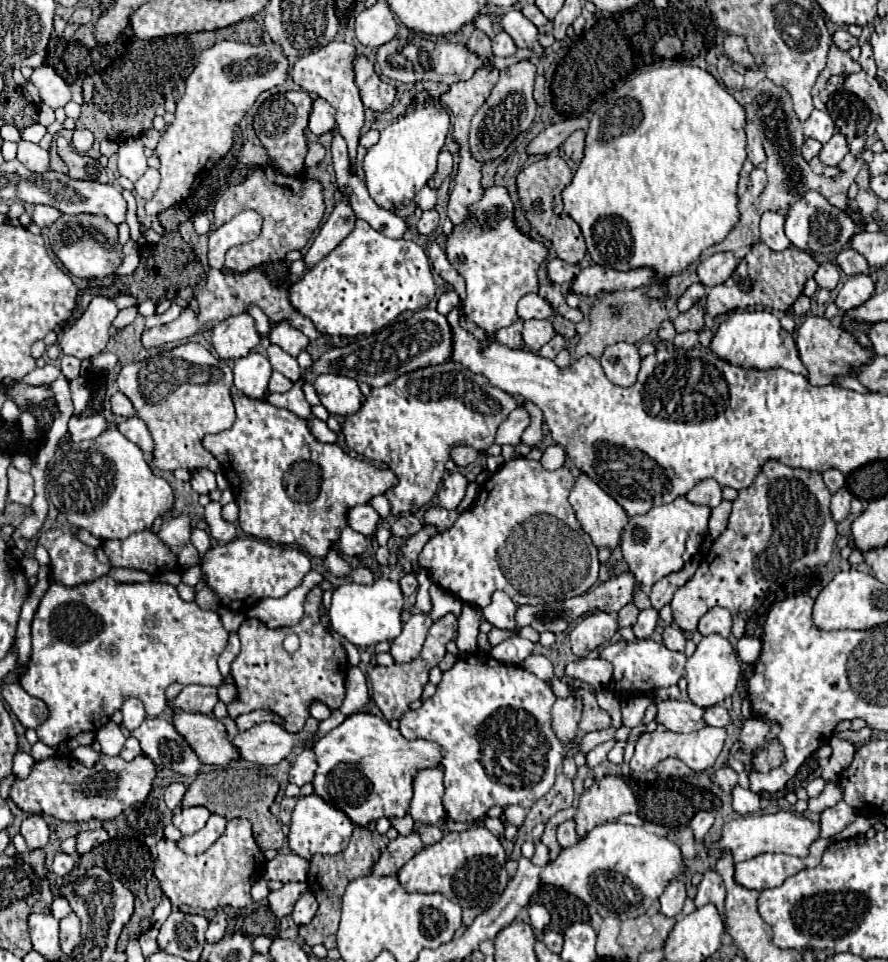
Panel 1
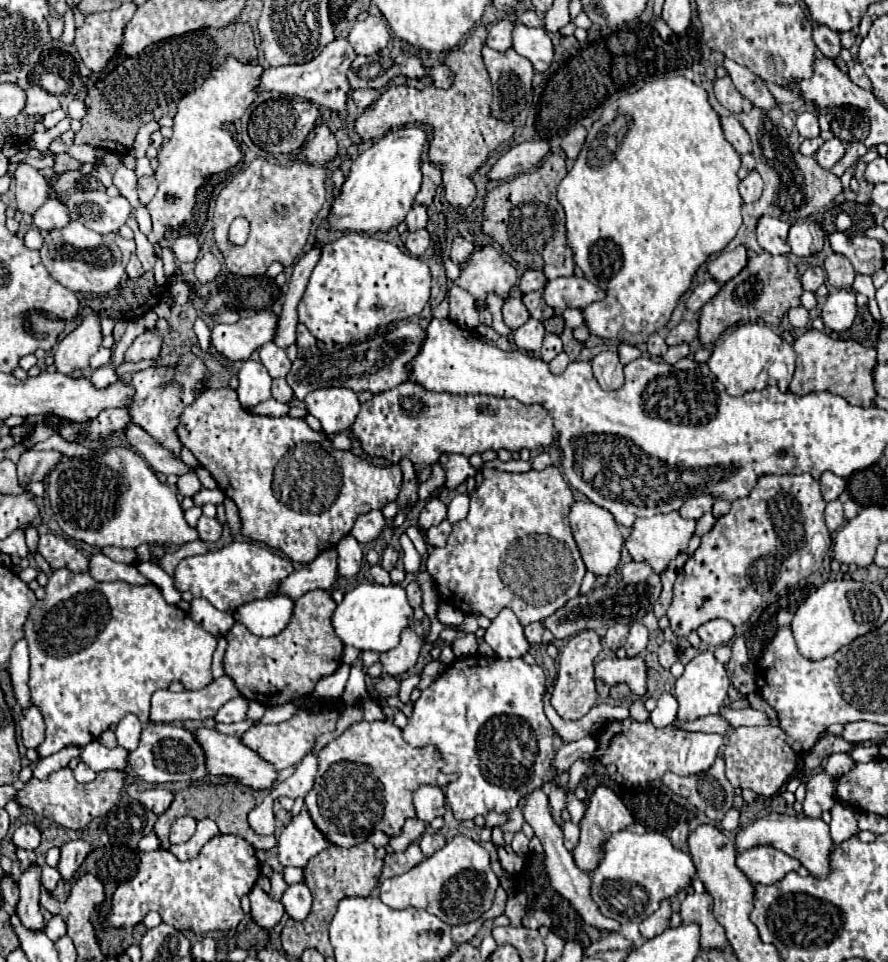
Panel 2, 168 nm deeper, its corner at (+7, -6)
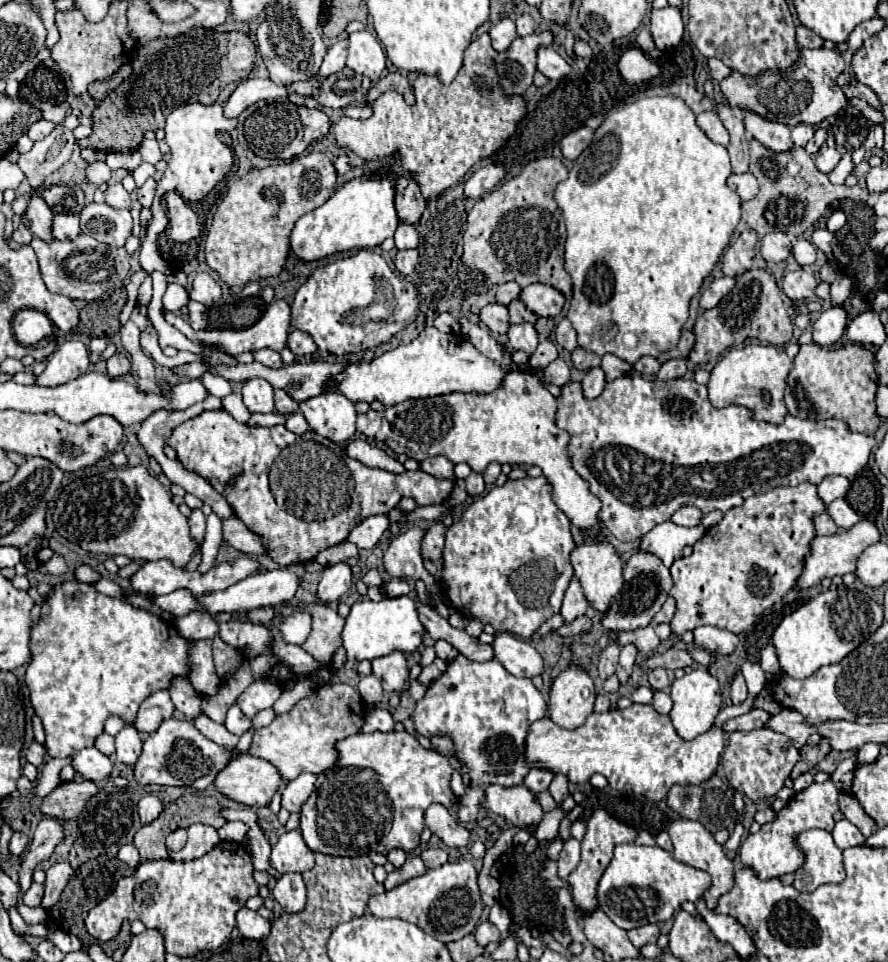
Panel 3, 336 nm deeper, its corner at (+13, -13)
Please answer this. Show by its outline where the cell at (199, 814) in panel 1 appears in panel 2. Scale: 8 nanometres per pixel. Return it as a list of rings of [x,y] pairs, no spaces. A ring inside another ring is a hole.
[[[183,816],[183,818],[177,818],[175,824],[171,826],[171,834],[169,834],[169,842],[171,844],[181,844],[181,842],[187,842],[195,832],[195,818],[191,816]]]

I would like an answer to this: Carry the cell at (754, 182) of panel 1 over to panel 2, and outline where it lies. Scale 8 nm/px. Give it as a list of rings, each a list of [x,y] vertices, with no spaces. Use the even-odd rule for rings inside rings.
[[[755,170],[749,172],[749,176],[745,180],[739,182],[739,192],[741,192],[741,198],[745,204],[759,200],[761,190],[763,190],[763,180],[761,180],[759,172],[755,172]]]

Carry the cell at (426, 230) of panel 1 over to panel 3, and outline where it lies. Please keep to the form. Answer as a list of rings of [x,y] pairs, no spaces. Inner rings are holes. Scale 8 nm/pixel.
[[[409,249],[409,251],[397,251],[395,255],[395,269],[401,273],[401,275],[411,275],[415,265],[417,265],[417,251],[415,249]]]

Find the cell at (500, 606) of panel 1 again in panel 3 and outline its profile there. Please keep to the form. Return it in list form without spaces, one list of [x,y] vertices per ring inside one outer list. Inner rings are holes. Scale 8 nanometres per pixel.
[[[497,633],[493,649],[495,659],[515,677],[533,679],[535,675],[543,673],[543,659],[539,651],[531,643],[513,637],[511,633]]]

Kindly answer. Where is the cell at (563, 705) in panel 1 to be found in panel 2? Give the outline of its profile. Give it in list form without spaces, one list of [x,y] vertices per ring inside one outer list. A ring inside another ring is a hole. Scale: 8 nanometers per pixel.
[[[581,630],[579,634],[565,640],[563,650],[559,652],[559,676],[553,686],[551,706],[563,720],[579,720],[589,708],[597,702],[597,690],[593,680],[593,662],[601,652],[601,636],[595,630]]]

